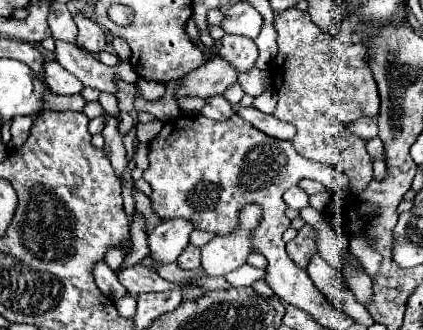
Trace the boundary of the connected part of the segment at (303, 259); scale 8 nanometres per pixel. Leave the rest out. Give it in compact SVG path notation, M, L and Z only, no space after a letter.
M303 225L293 241L289 241L289 257L302 269L306 269L311 257L317 253L317 231L311 225Z

